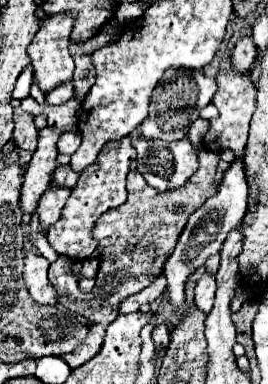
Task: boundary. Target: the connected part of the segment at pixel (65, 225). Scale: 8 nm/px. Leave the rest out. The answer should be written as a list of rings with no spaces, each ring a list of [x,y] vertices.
[[[126,136],[122,140],[108,142],[104,150],[98,154],[96,162],[92,162],[80,172],[80,180],[74,186],[72,196],[64,204],[60,220],[48,228],[48,242],[58,254],[68,256],[70,260],[84,260],[94,254],[98,242],[92,238],[92,228],[106,210],[118,208],[126,202],[126,174],[134,158],[136,150],[132,146],[130,136]]]

